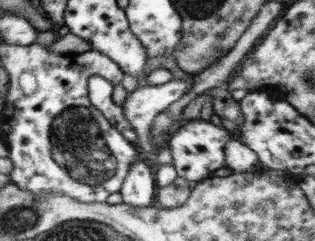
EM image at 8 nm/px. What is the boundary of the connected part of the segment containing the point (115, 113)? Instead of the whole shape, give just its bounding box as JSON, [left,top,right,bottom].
[89,76,138,145]

